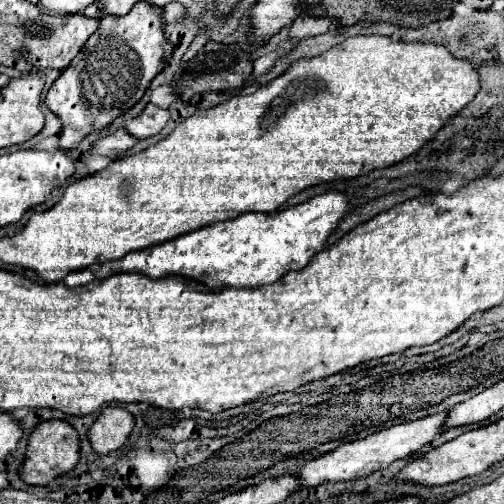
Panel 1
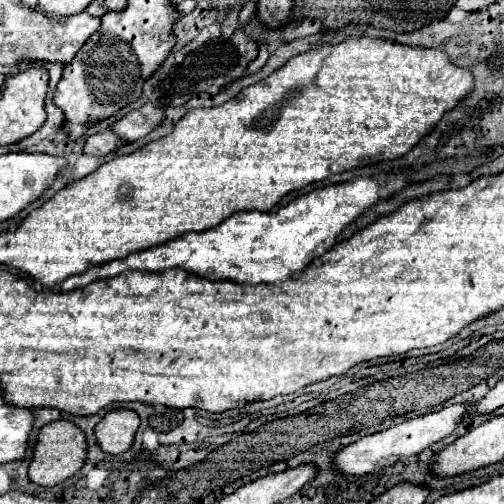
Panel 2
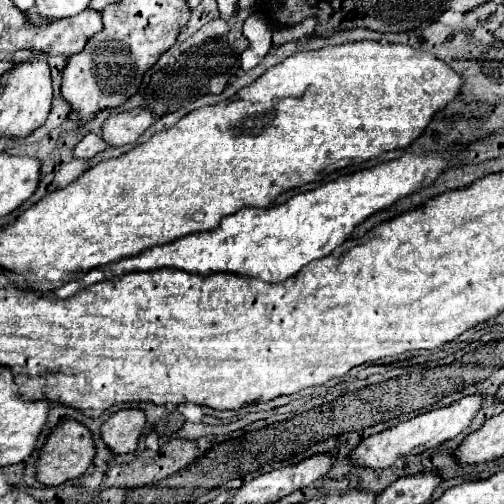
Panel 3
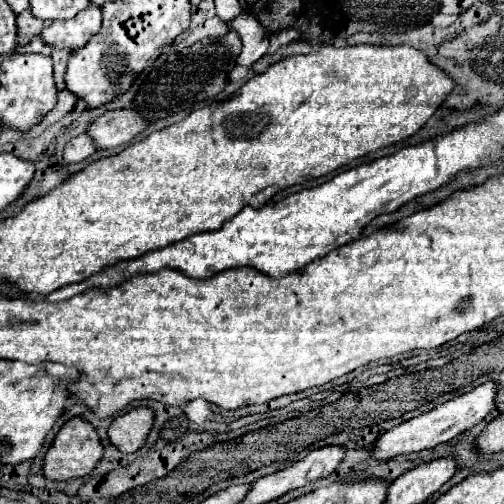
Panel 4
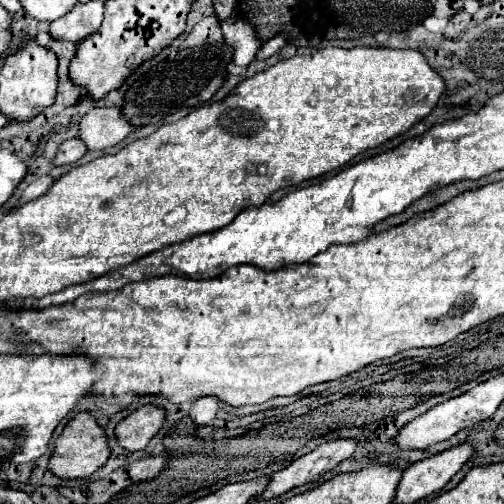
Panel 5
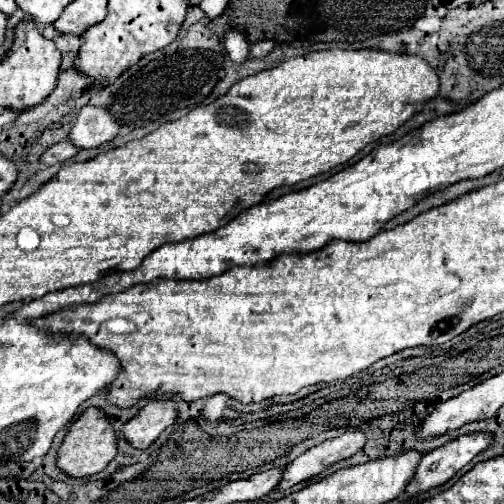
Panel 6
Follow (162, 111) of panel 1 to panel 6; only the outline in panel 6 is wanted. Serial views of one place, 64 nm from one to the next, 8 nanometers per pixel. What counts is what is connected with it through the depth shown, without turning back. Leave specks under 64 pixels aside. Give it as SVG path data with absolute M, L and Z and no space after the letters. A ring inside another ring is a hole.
M84 106L68 138L72 140L72 144L78 144L78 148L96 148L116 138L118 130L120 124L114 122L114 118L106 112L106 108Z

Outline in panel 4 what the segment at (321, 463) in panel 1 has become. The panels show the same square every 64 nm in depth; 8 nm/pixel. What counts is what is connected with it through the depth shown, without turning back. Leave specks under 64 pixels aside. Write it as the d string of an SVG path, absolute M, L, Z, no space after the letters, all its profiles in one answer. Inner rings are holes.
M494 380L484 382L482 386L470 390L464 394L464 398L452 398L450 404L440 404L430 412L424 412L392 430L388 430L386 434L382 434L376 442L374 442L374 456L378 460L390 460L394 456L400 454L410 454L410 452L420 452L424 448L434 448L442 442L452 440L454 436L458 436L460 432L476 426L480 420L484 420L494 408L496 408L496 394L498 394L498 384Z

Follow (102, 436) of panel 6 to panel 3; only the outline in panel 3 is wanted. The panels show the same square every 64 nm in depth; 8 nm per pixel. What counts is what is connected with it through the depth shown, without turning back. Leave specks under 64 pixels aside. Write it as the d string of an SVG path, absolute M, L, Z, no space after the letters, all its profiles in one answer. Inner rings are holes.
M66 420L54 428L54 432L48 436L48 440L40 452L40 458L36 464L38 480L46 486L58 486L68 480L74 480L92 466L94 456L96 456L96 446L94 446L92 432L78 420Z

